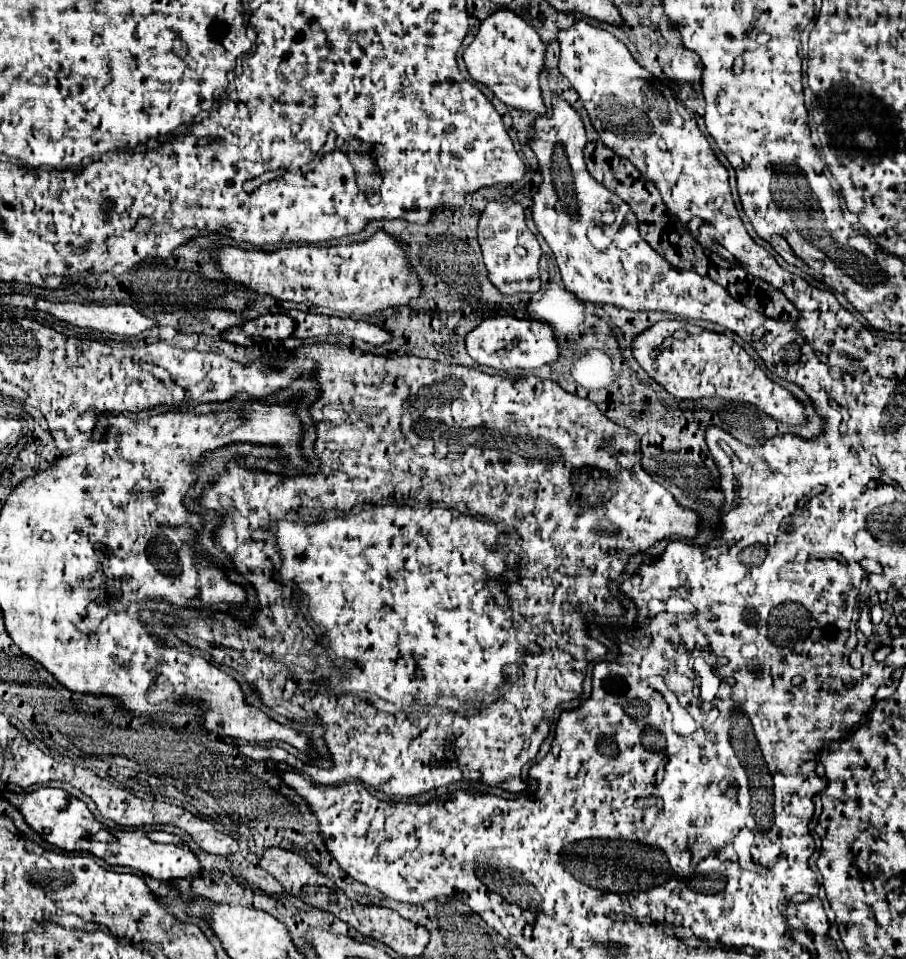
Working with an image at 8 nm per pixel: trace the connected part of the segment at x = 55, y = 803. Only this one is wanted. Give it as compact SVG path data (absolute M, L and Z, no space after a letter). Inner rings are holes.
M39 788L35 792L23 792L23 794L15 794L15 792L3 790L1 796L21 812L21 816L25 818L25 822L39 836L45 836L51 844L55 844L57 848L67 850L67 852L75 852L77 846L83 846L85 842L89 842L91 840L91 824L99 824L93 818L93 814L89 812L89 808L87 808L85 802L69 796L61 788ZM67 800L69 800L69 808L63 810L63 806L65 806ZM73 834L79 834L79 836L73 836Z

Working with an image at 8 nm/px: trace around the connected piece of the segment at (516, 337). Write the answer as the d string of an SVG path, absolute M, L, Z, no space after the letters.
M491 316L485 318L475 330L471 330L465 338L467 354L483 366L495 370L509 370L509 368L541 368L549 362L555 362L559 356L559 346L553 336L549 324L537 320L519 320L515 316Z

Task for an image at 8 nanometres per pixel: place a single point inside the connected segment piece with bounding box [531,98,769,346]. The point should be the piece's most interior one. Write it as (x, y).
(629, 275)

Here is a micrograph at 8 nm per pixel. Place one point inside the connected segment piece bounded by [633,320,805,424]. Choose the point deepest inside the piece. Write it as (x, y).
(704, 364)

